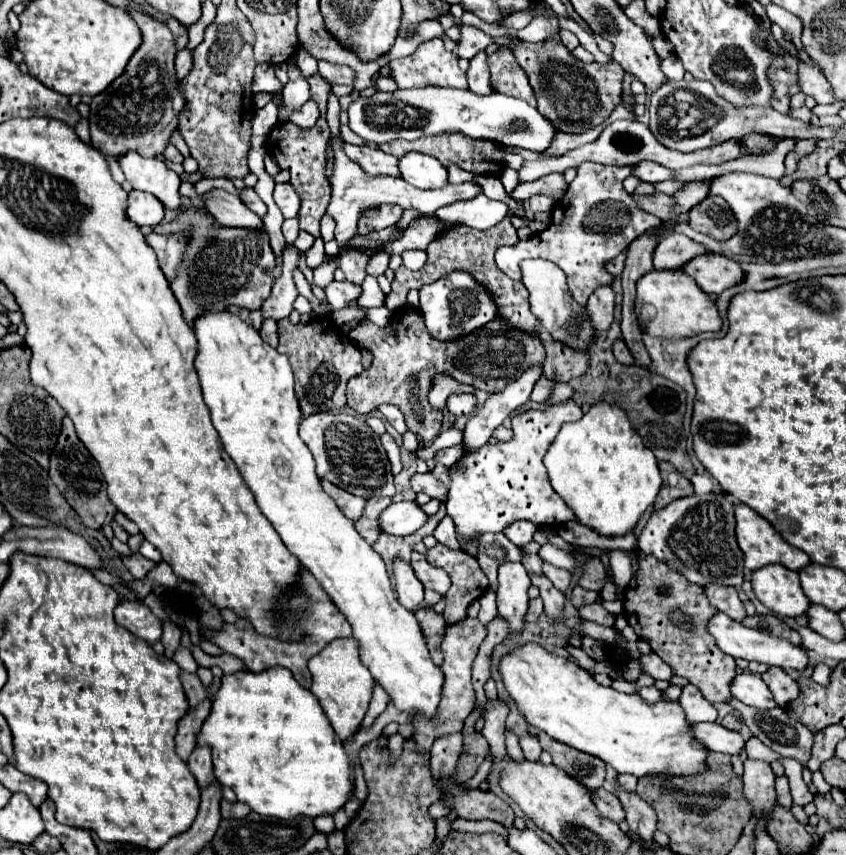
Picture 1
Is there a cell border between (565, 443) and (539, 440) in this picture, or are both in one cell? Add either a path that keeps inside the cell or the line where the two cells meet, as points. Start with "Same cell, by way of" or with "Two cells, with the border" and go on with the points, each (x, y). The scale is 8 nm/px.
Two cells, with the border (577, 521), (574, 511), (552, 488), (543, 459), (550, 444), (556, 439), (560, 428), (568, 422), (579, 420), (583, 414)

